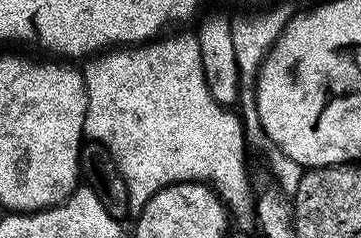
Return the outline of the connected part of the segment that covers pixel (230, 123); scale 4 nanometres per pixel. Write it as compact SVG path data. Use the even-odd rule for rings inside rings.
M170 35L141 45L110 49L91 58L84 67L86 80L85 134L110 150L128 185L130 215L136 217L160 189L173 183L204 183L214 188L231 208L240 214L251 214L252 195L246 180L246 135L242 123L231 108L216 102L208 89L202 64L202 50L197 38Z

